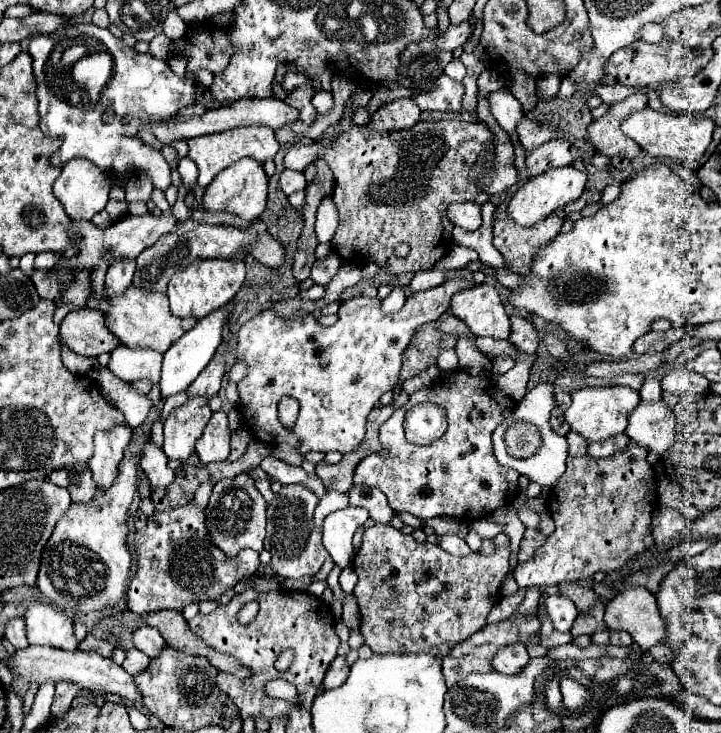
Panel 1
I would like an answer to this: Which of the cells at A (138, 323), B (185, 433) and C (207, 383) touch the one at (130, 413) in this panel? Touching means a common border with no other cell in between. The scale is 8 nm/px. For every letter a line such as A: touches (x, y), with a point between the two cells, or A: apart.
A: apart
B: apart
C: apart

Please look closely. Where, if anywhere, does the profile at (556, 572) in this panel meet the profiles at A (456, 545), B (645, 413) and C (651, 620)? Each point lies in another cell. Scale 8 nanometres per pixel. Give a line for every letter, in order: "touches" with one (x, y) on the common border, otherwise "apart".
A: apart
B: touches (640, 445)
C: apart

